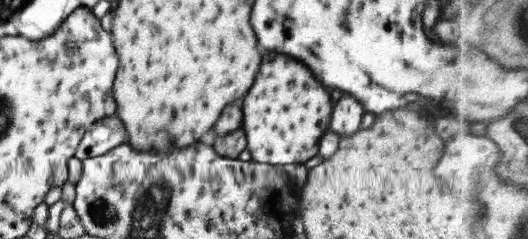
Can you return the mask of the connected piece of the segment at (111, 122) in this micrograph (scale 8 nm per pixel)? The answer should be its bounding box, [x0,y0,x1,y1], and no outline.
[73,115,126,160]

